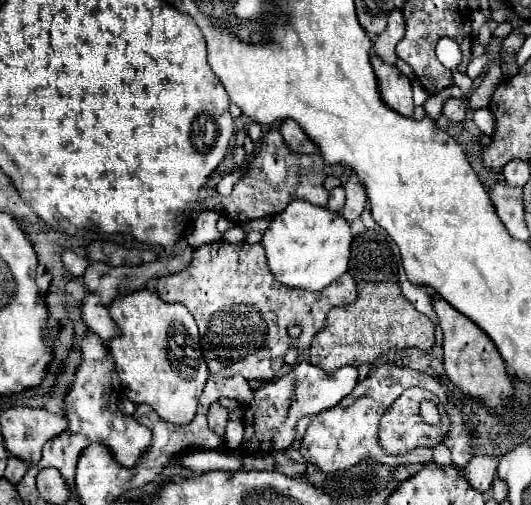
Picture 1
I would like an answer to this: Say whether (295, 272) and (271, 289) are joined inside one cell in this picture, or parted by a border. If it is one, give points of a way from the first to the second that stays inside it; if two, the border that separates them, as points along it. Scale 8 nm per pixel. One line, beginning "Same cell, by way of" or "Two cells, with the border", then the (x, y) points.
Two cells, with the border (260, 243), (263, 245), (270, 271), (283, 286), (320, 292), (324, 289), (329, 289), (330, 285), (335, 283), (335, 280), (348, 273)

